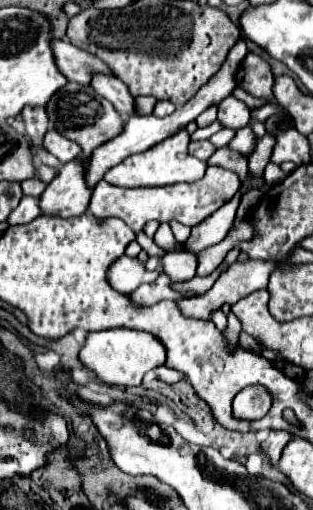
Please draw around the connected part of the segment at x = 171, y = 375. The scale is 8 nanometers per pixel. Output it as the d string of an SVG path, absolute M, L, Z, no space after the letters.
M161 366L161 368L157 368L157 374L159 374L159 378L161 378L163 382L169 382L169 384L179 382L181 378L185 378L185 374L183 374L183 372L173 370L173 368L169 368L169 366Z

